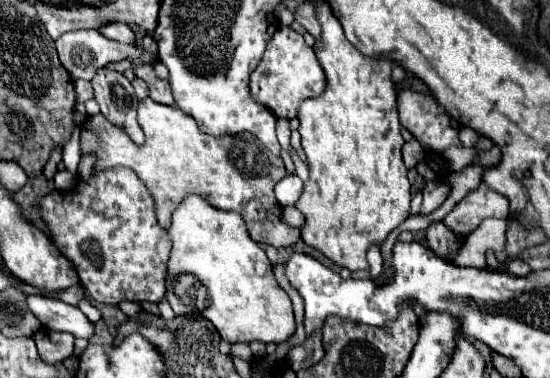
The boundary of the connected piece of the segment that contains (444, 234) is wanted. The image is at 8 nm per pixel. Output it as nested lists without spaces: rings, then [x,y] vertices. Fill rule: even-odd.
[[[442,221],[434,223],[432,227],[428,227],[428,239],[426,239],[428,247],[442,259],[448,259],[452,261],[456,255],[458,255],[458,249],[460,249],[460,243],[458,243],[458,237],[454,233],[450,233],[450,229],[446,229],[442,225]]]

